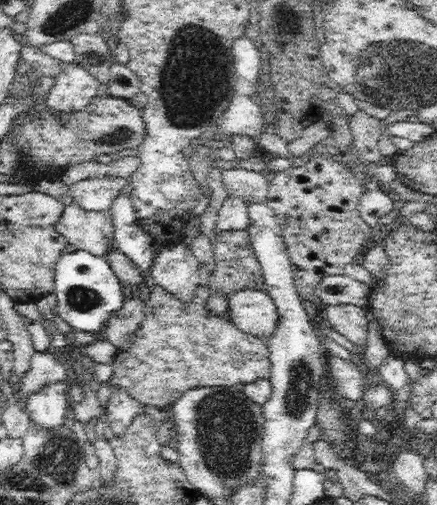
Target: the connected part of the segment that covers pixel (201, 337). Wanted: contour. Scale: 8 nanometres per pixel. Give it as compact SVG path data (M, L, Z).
M159 284L150 289L150 298L145 301L145 316L136 334L134 344L118 352L110 382L130 393L142 404L169 409L173 402L189 389L202 386L246 385L269 378L271 363L267 344L258 336L245 334L226 316L217 316L207 310L208 298L214 291L209 285L200 285L192 302L184 303L176 295L164 290Z

